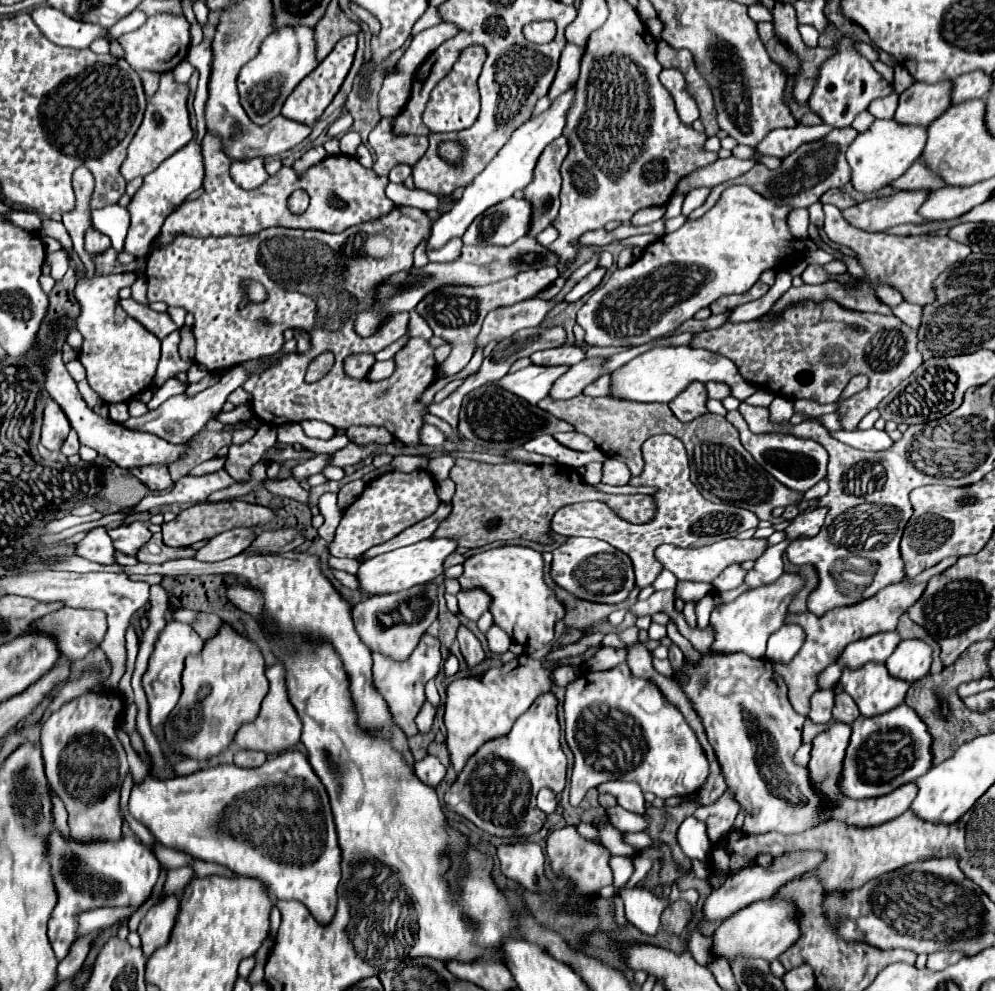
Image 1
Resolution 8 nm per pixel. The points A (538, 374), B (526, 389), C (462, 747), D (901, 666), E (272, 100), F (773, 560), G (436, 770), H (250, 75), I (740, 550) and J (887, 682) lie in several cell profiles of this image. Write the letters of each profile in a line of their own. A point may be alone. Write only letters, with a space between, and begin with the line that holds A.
A B
C
D
E H
F
G
I
J

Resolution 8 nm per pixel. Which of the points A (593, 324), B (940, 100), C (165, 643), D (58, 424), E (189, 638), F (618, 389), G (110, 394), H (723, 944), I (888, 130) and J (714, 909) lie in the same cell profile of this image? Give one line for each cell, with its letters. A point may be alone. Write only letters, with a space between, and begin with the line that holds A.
A
B
C E
D
F
G
H
I
J

